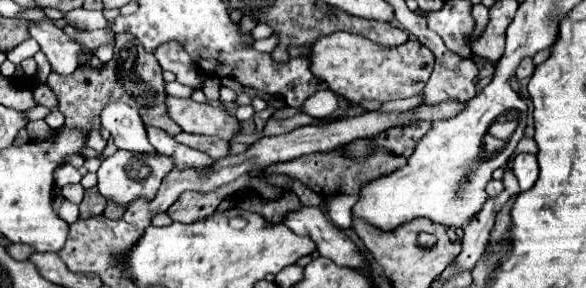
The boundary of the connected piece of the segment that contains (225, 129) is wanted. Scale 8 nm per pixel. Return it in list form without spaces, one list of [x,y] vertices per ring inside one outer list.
[[[173,98],[167,100],[169,116],[183,128],[183,132],[189,134],[205,134],[205,136],[219,136],[227,142],[233,140],[233,136],[241,130],[241,122],[231,116],[227,110],[209,106],[209,104],[197,104],[193,100],[185,98]]]

